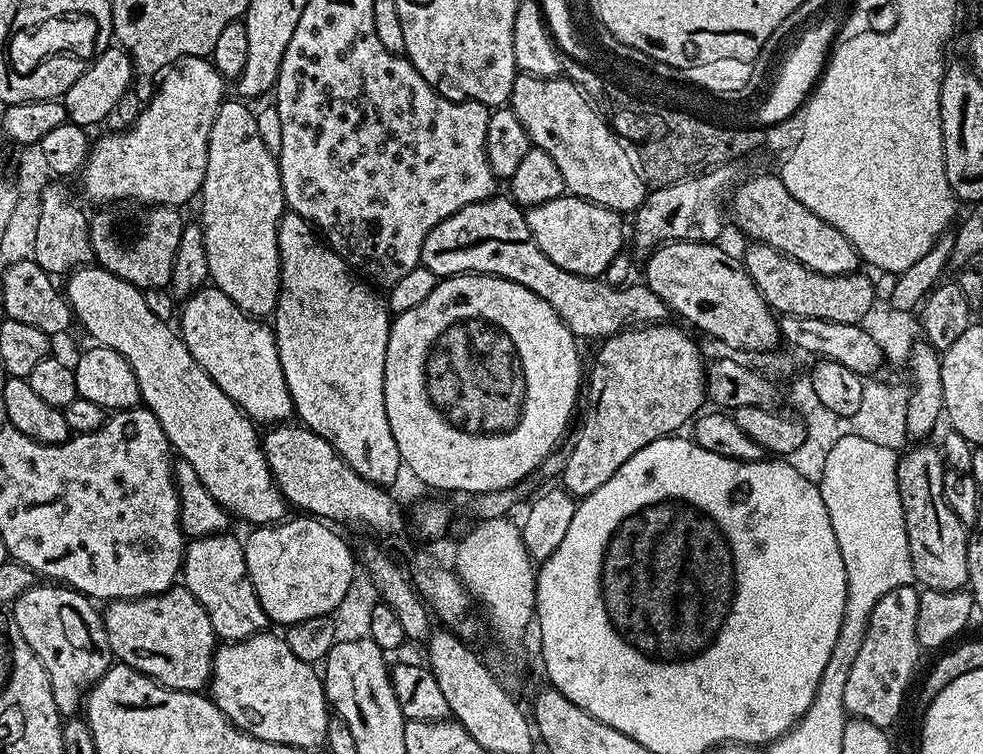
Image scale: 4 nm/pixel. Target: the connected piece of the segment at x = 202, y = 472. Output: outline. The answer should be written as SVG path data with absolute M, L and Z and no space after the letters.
M99 266L78 268L67 280L66 299L72 307L73 317L96 339L93 341L99 347L114 350L122 354L126 362L130 362L134 378L138 378L143 407L156 415L175 455L194 466L194 474L198 474L202 486L210 490L210 494L224 507L224 511L233 517L241 516L242 519L249 520L249 525L252 526L274 524L285 519L289 515L290 505L268 468L268 459L264 456L262 436L257 425L215 384L206 374L206 370L198 366L198 362L184 345L184 338L179 331L169 321L159 320L154 314L150 314L144 292Z

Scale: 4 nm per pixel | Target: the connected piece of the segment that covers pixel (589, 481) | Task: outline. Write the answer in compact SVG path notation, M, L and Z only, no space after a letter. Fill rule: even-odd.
M672 322L629 327L627 330L617 332L614 336L607 337L597 348L600 349L597 350L596 361L592 364L592 377L590 377L589 380L587 377L586 380L586 400L588 396L588 409L584 412L584 425L581 426L580 433L577 434L576 440L573 439L571 441L572 449L570 450L570 458L566 458L566 466L564 467L564 474L562 477L562 487L564 491L577 498L583 498L590 494L594 494L594 490L598 490L598 486L602 486L602 482L610 482L610 478L614 478L614 474L619 472L620 468L624 464L627 464L630 458L634 458L638 454L638 450L650 446L650 442L660 440L663 436L679 433L681 431L680 427L682 427L684 423L687 425L689 421L705 407L703 404L706 404L706 393L704 391L706 360L700 357L699 346L696 345L682 329L675 328Z

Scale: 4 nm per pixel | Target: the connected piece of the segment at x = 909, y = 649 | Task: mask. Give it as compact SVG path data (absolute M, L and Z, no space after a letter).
M903 584L882 594L874 610L870 610L866 638L862 638L854 667L850 669L850 678L846 678L844 710L849 717L865 720L885 730L891 729L891 724L899 718L908 683L922 655L918 642L919 601L920 592L912 584Z

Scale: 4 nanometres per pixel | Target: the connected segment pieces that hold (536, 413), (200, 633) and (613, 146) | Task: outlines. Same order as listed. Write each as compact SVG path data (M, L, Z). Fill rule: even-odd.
M465 274L462 276L450 276L441 279L437 283L436 289L431 292L430 298L426 298L426 302L421 302L419 306L414 306L414 310L406 310L399 313L392 320L392 329L390 330L390 338L386 342L386 374L384 375L384 397L386 398L386 418L390 422L390 434L394 434L394 442L398 442L398 454L402 461L403 467L408 468L421 480L424 484L429 484L432 488L437 488L440 492L472 492L471 494L479 494L481 492L493 492L494 490L502 490L503 488L514 488L517 484L527 481L528 475L532 471L539 469L544 463L544 459L549 456L555 448L561 443L564 431L568 428L568 419L572 416L572 411L576 408L576 399L582 396L582 376L580 380L580 352L576 349L578 345L577 337L562 322L562 318L558 318L558 314L554 310L554 306L550 306L550 302L546 302L542 298L538 298L538 294L534 294L534 290L526 290L526 286L518 286L518 282L510 282L504 280L500 276L486 276L483 274Z
M173 586L169 588L168 591L158 594L157 596L143 596L137 600L113 600L105 608L108 609L103 609L102 615L104 617L108 641L110 642L110 650L112 651L113 657L115 657L119 663L130 666L142 674L146 674L152 680L157 680L164 688L173 688L179 692L200 692L209 687L212 678L212 659L216 656L218 637L214 626L210 622L210 618L206 614L206 610L200 605L198 598L194 598L194 594L188 592L187 588L183 586Z
M517 75L510 107L535 147L546 150L562 170L564 187L573 196L600 204L621 214L635 213L642 206L646 185L608 120L572 80L560 76Z

